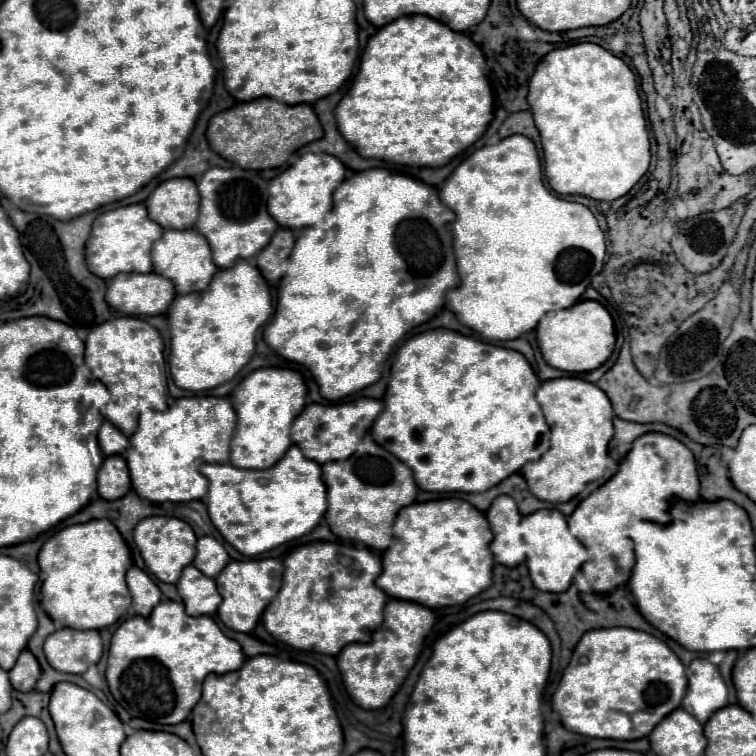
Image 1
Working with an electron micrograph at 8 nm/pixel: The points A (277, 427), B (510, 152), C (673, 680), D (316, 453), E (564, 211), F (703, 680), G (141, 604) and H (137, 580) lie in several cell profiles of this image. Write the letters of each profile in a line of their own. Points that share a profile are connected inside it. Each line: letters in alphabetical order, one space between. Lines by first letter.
A
B E
C
D
F
G H

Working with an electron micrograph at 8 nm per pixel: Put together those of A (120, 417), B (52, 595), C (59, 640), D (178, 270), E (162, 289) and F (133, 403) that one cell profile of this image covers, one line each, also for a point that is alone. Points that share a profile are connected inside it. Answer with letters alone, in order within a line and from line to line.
A F
B
C
D
E

